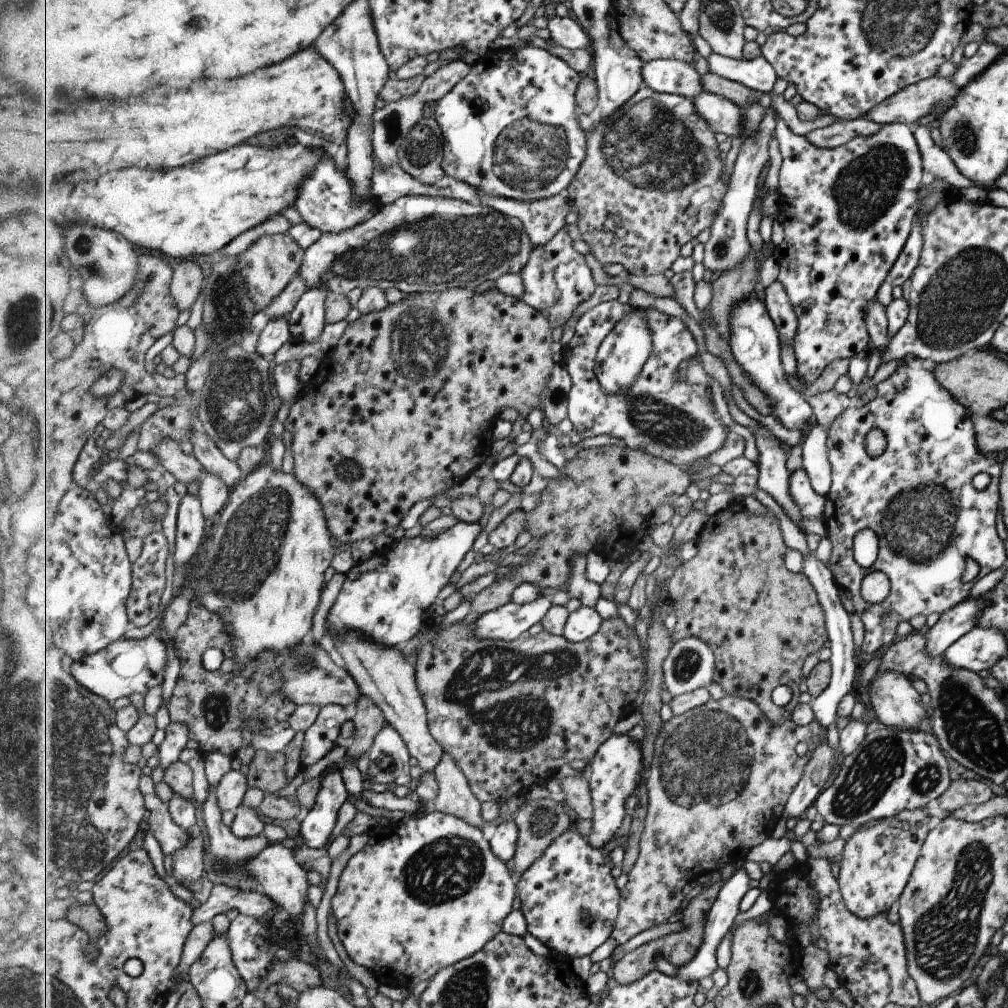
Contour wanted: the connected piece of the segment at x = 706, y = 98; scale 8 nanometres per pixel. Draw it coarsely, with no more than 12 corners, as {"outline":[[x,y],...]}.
{"outline":[[708,91],[693,100],[715,132],[742,136],[744,112]]}

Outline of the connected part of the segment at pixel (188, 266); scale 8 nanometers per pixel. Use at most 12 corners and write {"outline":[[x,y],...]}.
{"outline":[[192,258],[173,267],[172,294],[180,311],[204,290],[203,270]]}

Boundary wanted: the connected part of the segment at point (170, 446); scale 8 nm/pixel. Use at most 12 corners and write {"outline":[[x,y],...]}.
{"outline":[[164,438],[153,454],[179,482],[206,473],[197,457]]}

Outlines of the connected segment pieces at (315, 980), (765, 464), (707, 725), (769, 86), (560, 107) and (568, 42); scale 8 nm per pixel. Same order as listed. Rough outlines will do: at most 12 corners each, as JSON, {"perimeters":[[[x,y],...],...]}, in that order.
{"perimeters":[[[293,958],[272,962],[265,979],[300,993],[321,987],[318,968]],[[758,423],[758,488],[797,526],[801,508],[790,489],[792,474],[779,436]],[[726,693],[663,725],[618,945],[771,838],[822,736]],[[764,57],[707,59],[709,72],[753,91],[773,92],[779,78]],[[490,49],[439,103],[447,175],[537,201],[586,161],[581,74]],[[553,17],[550,38],[567,49],[592,51],[589,34],[574,17]]]}

